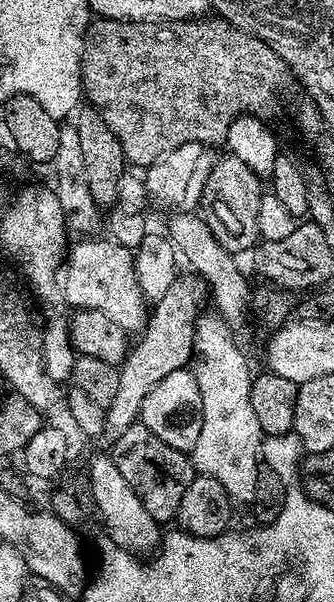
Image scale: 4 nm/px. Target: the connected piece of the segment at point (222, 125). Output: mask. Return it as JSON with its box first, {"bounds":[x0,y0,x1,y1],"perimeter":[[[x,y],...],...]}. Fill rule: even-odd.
{"bounds":[80,18,294,170],"perimeter":[[[96,18],[88,25],[88,33],[84,36],[84,49],[82,50],[82,62],[80,63],[80,86],[82,96],[91,107],[102,114],[106,126],[114,130],[114,138],[122,142],[124,159],[129,165],[137,164],[137,169],[147,170],[156,158],[165,154],[166,150],[174,150],[175,147],[182,146],[184,143],[200,143],[204,145],[220,144],[223,145],[228,138],[230,126],[238,117],[245,114],[249,116],[267,117],[267,112],[276,104],[276,99],[294,84],[294,77],[286,62],[274,54],[274,50],[266,42],[262,42],[257,36],[246,34],[238,30],[227,20],[215,18],[197,18],[191,20],[136,23],[126,20],[105,20]]]}

